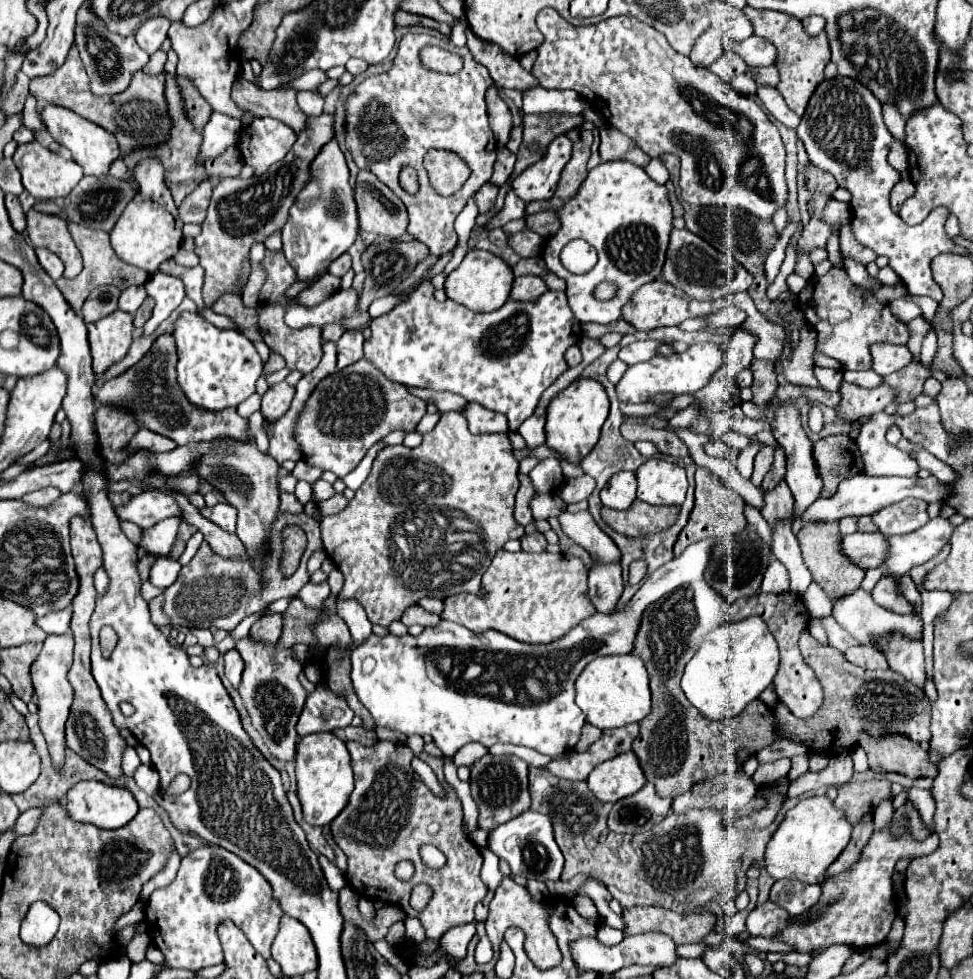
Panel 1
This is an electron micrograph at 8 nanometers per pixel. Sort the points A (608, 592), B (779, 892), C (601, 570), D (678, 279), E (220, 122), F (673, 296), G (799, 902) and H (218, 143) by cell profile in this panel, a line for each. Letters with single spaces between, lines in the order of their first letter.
A C
B G
D
E H
F

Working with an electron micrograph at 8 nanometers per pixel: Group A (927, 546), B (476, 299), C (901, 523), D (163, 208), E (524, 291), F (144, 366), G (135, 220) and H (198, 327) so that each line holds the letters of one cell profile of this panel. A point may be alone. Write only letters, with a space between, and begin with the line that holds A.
A
B
C
D G
E
F
H

